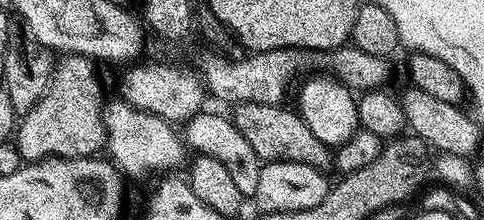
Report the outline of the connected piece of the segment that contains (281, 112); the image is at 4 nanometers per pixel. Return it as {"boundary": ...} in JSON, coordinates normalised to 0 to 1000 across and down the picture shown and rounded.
{"boundary":[[[496,464],[475,505],[477,559],[514,636],[514,673],[531,691],[541,736],[620,736],[674,777],[686,750],[686,686],[630,564],[616,495],[593,486],[593,473],[535,473],[531,464]]]}

